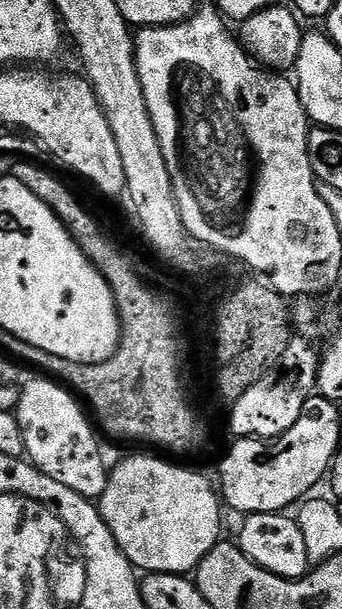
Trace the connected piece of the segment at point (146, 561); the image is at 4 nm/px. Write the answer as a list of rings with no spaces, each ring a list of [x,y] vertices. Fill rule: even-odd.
[[[145,454],[125,458],[117,467],[109,470],[107,488],[99,500],[99,507],[119,548],[129,563],[141,572],[188,575],[196,571],[197,565],[205,559],[207,552],[211,552],[211,548],[217,546],[222,537],[223,502],[214,483],[212,486],[203,475],[193,470],[184,470],[181,466],[172,466],[161,458],[148,458]]]

